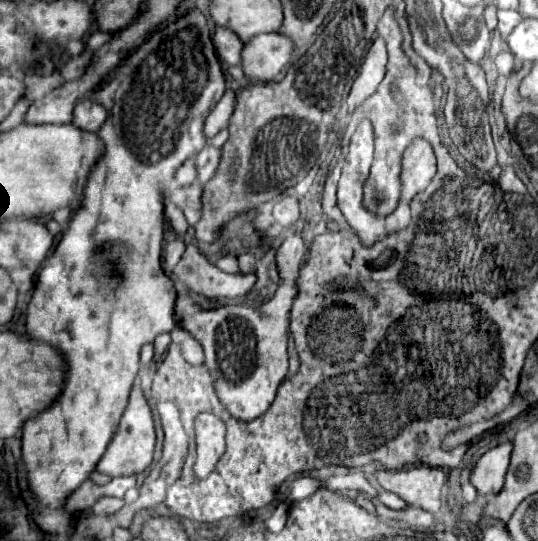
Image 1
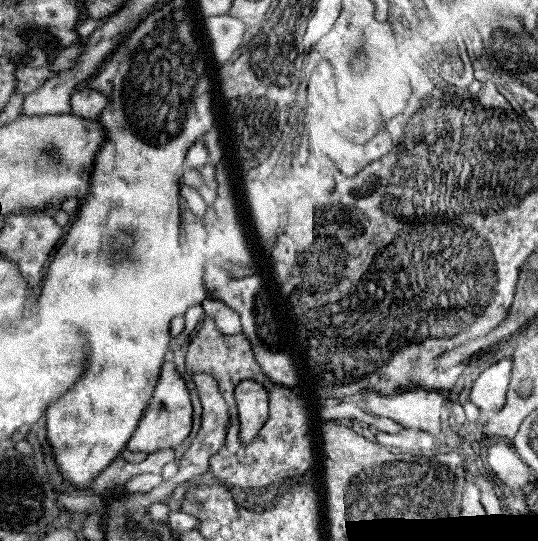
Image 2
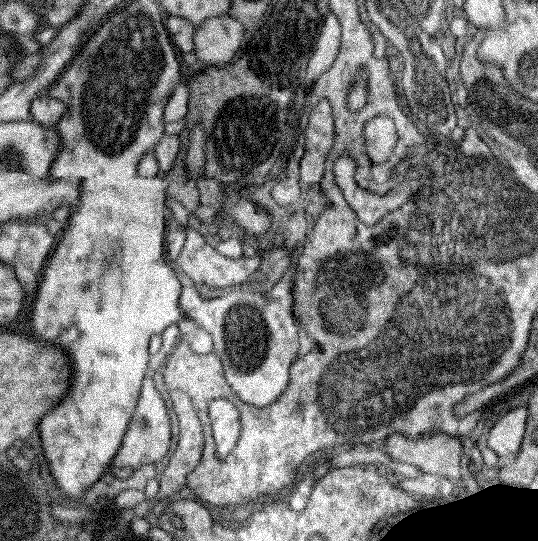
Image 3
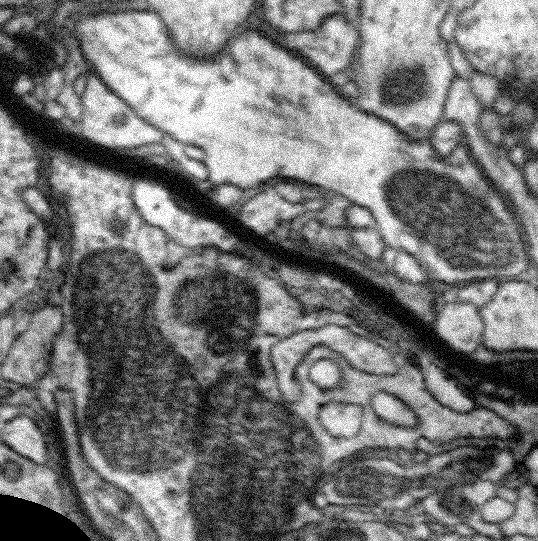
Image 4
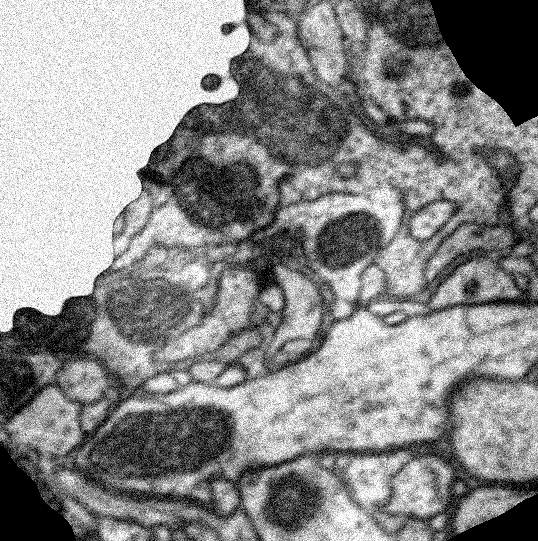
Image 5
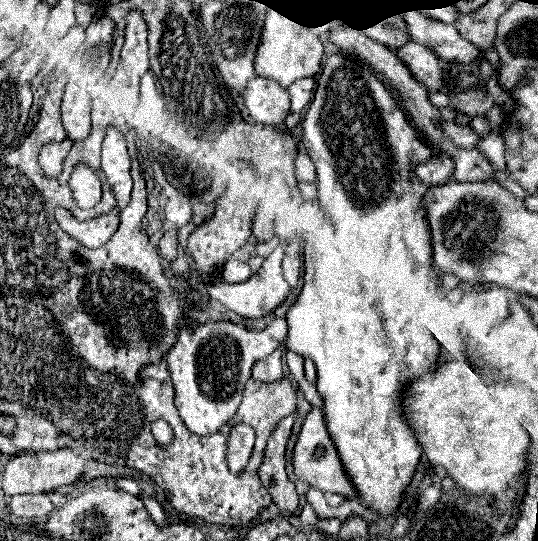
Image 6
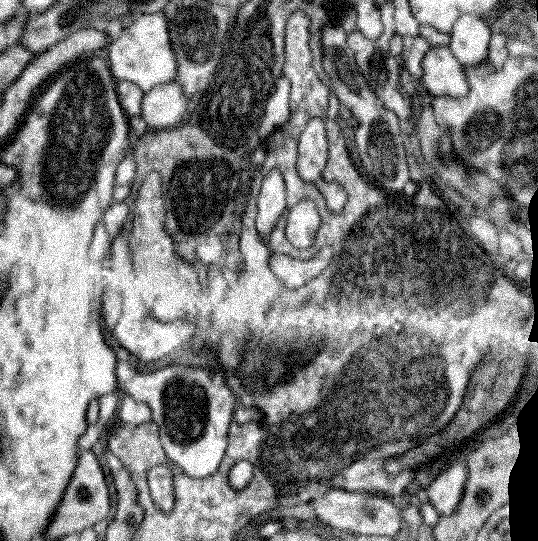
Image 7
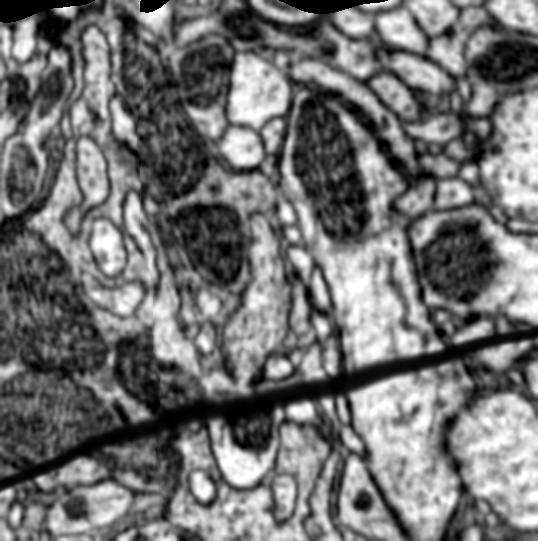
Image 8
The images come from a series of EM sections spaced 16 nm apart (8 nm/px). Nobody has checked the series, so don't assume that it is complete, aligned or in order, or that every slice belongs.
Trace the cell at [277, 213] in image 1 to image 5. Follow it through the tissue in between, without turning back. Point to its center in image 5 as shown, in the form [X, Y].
[196, 274]

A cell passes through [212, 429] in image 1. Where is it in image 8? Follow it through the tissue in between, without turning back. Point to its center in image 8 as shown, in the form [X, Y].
[285, 490]

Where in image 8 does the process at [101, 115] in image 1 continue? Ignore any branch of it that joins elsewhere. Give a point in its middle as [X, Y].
[419, 198]

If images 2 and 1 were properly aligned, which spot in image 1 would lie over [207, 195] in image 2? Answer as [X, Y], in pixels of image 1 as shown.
[190, 216]

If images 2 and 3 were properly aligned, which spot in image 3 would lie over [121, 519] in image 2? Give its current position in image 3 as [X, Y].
[110, 535]

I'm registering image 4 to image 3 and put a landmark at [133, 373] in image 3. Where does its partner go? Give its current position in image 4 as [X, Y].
[172, 124]

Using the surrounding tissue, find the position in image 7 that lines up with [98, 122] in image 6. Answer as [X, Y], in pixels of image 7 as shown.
[290, 162]

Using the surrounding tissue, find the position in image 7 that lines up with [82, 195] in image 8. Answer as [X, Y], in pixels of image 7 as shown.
[323, 173]

